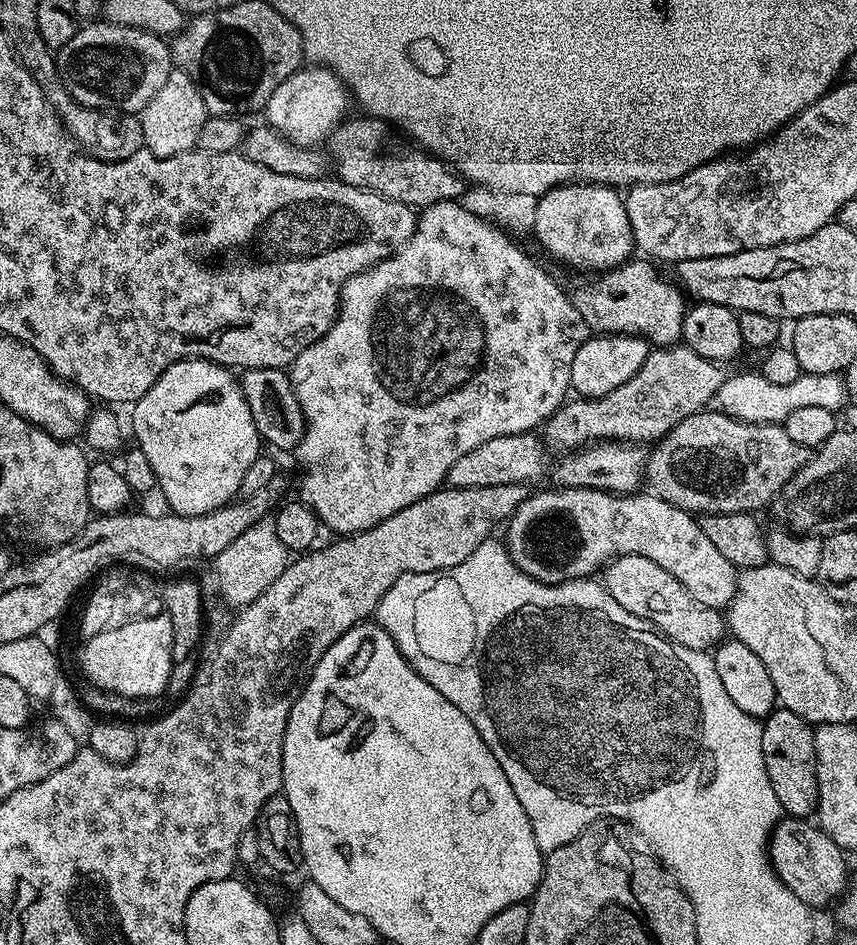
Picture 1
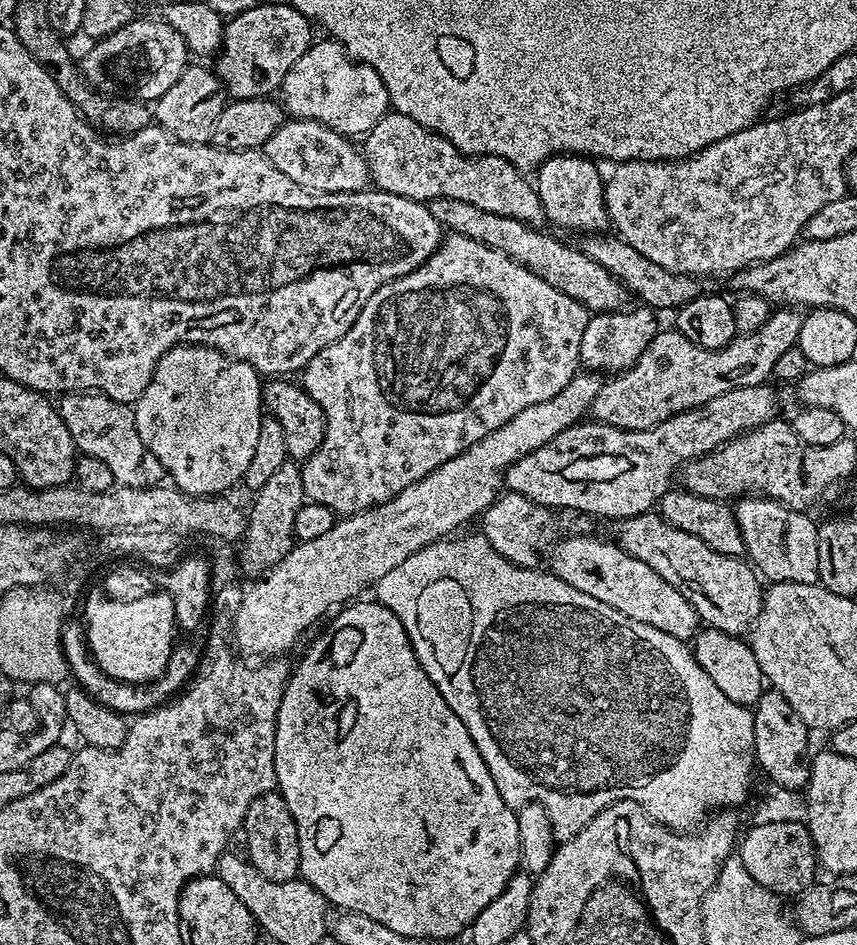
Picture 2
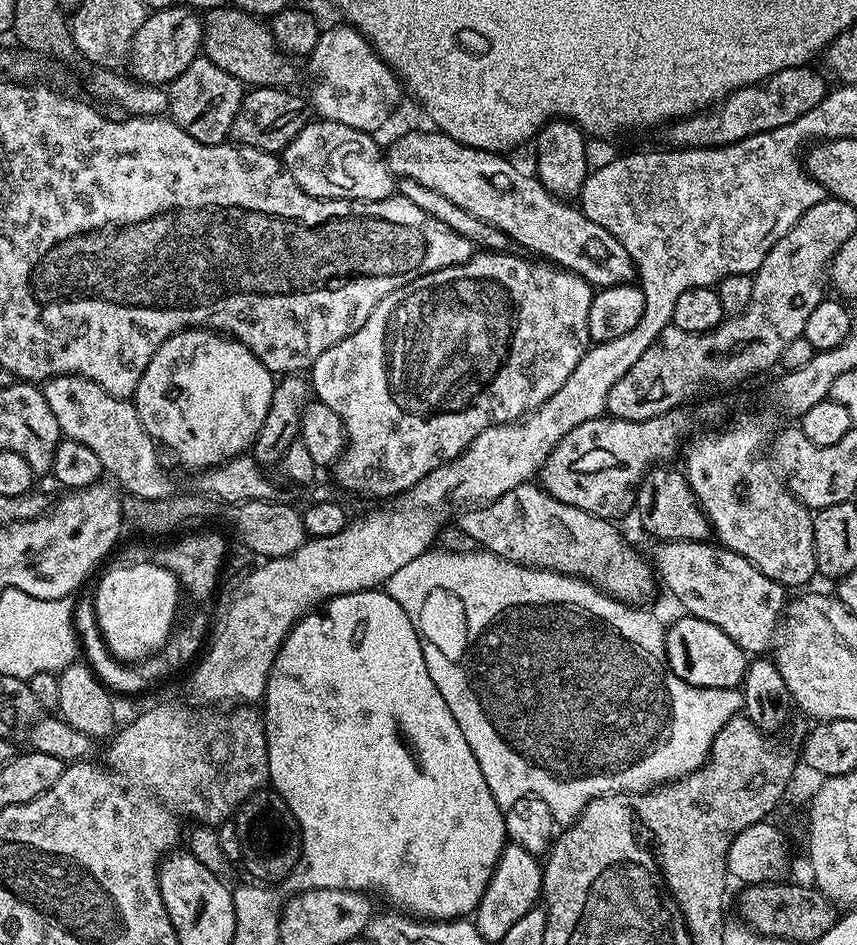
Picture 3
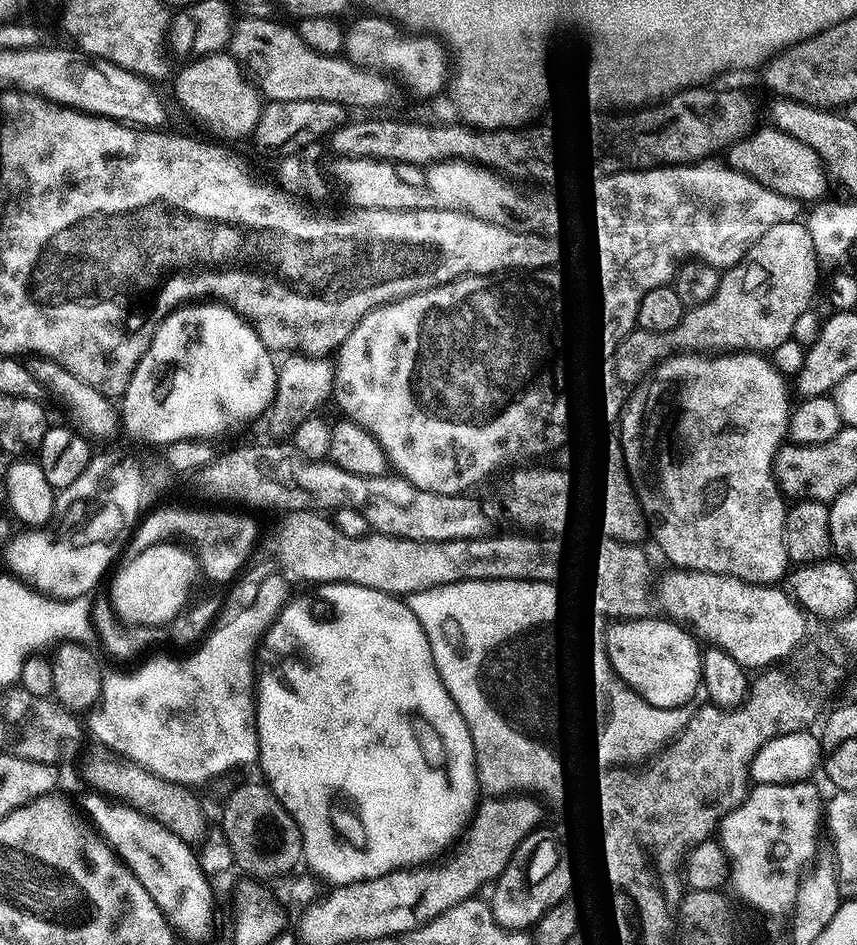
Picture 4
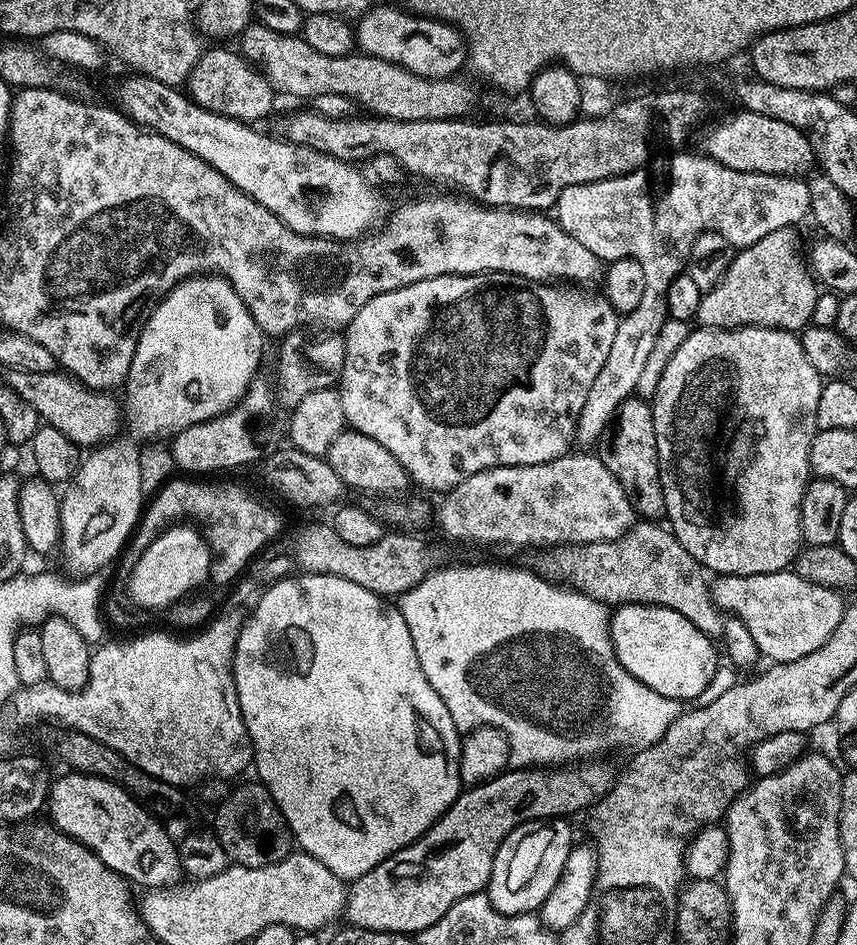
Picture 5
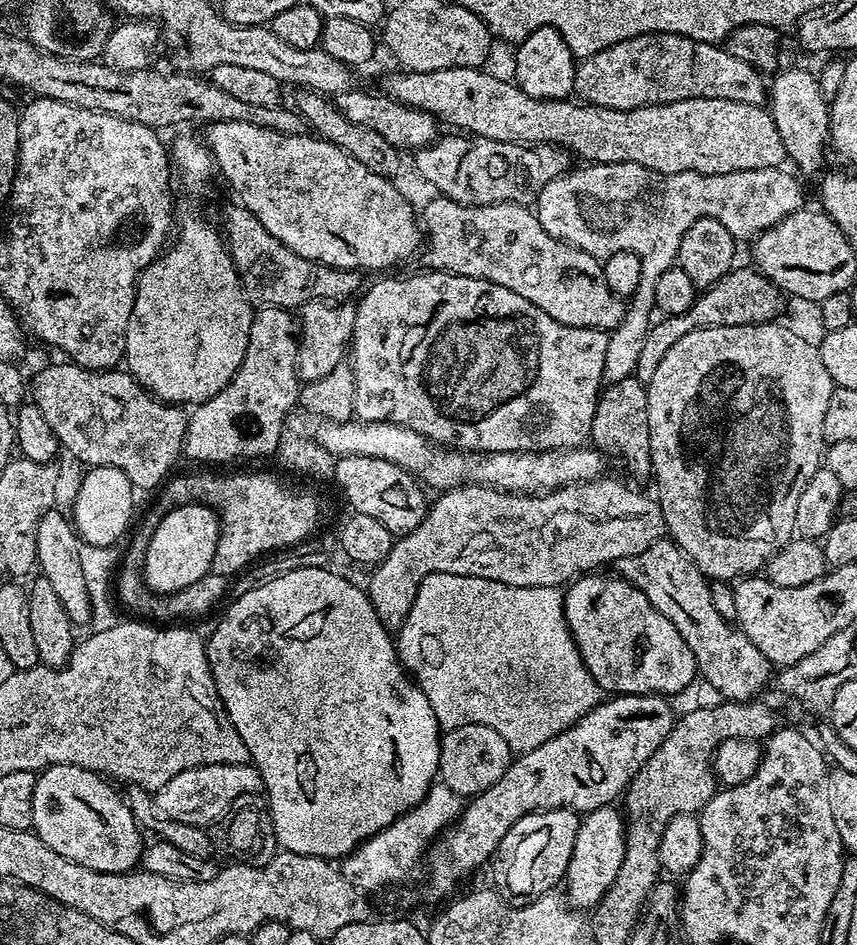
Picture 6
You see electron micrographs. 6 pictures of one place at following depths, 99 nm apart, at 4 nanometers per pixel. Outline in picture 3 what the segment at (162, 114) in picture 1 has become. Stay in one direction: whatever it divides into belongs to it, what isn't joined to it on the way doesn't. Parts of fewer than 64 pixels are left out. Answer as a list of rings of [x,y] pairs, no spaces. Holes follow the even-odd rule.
[[[201,54],[196,57],[194,62],[190,62],[190,66],[186,66],[186,70],[182,70],[182,74],[178,74],[176,80],[167,85],[166,91],[168,94],[167,115],[176,125],[182,130],[186,130],[186,134],[190,134],[190,138],[194,138],[198,142],[222,144],[229,139],[234,114],[238,114],[238,106],[242,102],[246,88],[238,78],[226,74],[226,70],[214,66],[214,62],[210,62],[207,56]]]

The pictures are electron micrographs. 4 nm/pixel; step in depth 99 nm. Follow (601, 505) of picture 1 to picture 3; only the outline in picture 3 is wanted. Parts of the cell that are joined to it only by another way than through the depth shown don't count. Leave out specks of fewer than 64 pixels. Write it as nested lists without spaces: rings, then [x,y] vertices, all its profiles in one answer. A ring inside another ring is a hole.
[[[666,540],[655,546],[650,555],[655,575],[680,599],[689,617],[718,626],[745,654],[764,654],[773,647],[776,623],[781,623],[786,612],[783,585],[772,581],[746,558],[712,542]]]

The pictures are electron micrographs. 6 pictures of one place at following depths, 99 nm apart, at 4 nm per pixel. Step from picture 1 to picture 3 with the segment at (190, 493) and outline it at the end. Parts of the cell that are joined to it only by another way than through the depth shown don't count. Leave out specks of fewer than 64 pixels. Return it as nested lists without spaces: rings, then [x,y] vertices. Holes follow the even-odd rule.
[[[186,328],[158,346],[150,366],[146,366],[146,374],[142,374],[142,382],[138,382],[134,403],[142,426],[153,440],[174,452],[181,465],[207,470],[253,447],[270,409],[273,387],[273,373],[244,344],[207,328]]]

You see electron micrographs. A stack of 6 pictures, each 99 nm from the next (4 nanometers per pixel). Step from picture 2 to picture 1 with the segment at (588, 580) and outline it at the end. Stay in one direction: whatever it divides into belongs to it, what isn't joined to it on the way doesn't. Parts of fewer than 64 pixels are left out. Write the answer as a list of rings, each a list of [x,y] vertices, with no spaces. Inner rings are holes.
[[[617,556],[603,569],[602,583],[610,598],[614,598],[614,602],[618,602],[622,610],[630,610],[630,614],[650,622],[657,632],[664,633],[678,646],[708,652],[725,639],[725,613],[721,609],[698,602],[690,594],[690,590],[686,590],[686,586],[682,586],[682,582],[674,578],[674,574],[666,574],[666,570],[662,570],[658,562],[650,562],[650,558]]]

